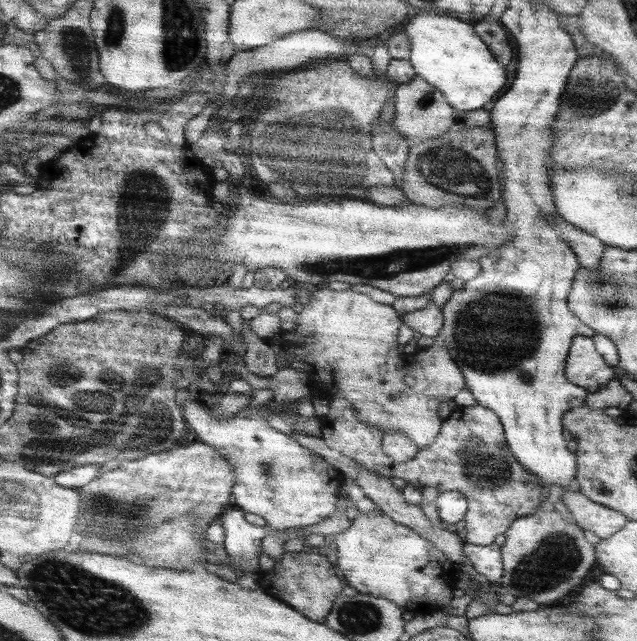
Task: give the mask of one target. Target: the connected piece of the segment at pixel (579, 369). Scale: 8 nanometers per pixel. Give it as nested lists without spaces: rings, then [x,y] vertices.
[[[579,336],[573,342],[573,348],[569,352],[567,362],[567,378],[583,386],[591,392],[603,390],[607,384],[611,384],[619,372],[605,360],[605,356],[597,350],[597,344],[589,336]]]

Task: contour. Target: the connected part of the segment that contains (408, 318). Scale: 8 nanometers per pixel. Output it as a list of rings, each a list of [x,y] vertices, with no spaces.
[[[431,302],[427,308],[405,314],[403,324],[409,326],[413,332],[419,332],[423,338],[427,338],[427,336],[437,338],[441,334],[441,330],[445,328],[445,314],[443,314],[441,306]]]

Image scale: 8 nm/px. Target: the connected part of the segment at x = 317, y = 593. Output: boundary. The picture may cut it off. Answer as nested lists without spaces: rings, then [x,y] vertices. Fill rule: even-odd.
[[[305,548],[303,552],[287,552],[281,562],[275,562],[275,566],[267,572],[257,572],[257,582],[263,592],[271,594],[273,598],[285,602],[293,610],[305,614],[307,618],[323,624],[327,616],[333,612],[333,606],[337,604],[337,598],[341,596],[347,582],[343,582],[337,572],[335,564],[327,558],[327,554]]]

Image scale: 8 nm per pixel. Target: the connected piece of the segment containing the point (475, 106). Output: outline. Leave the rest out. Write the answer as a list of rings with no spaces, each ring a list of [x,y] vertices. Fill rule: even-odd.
[[[435,12],[419,14],[417,18],[411,18],[407,34],[411,38],[413,68],[419,76],[429,80],[429,84],[439,88],[457,112],[475,112],[491,104],[507,84],[507,68],[501,64],[501,58],[493,54],[475,26],[463,22],[463,18],[439,16]]]

